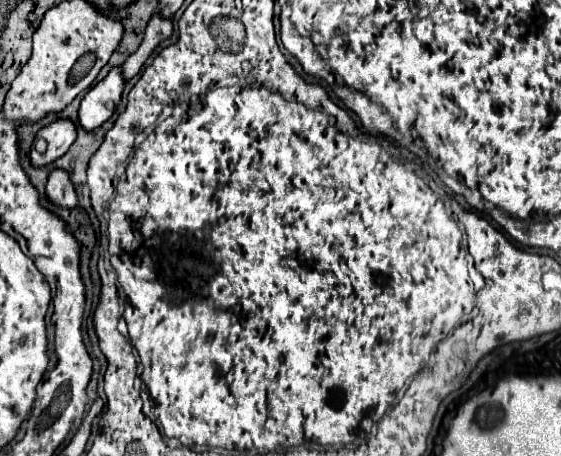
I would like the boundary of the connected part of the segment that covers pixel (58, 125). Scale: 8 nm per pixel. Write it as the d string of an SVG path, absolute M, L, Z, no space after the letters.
M58 118L48 126L40 128L34 140L34 148L30 152L32 164L44 166L64 156L66 150L76 140L76 132L78 132L78 126L70 118Z

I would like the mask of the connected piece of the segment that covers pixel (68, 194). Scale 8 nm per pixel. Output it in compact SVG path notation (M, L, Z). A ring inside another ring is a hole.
M54 168L50 172L48 184L46 184L46 196L54 204L58 204L58 206L74 208L78 204L78 196L76 196L76 190L74 190L74 182L72 182L68 170Z

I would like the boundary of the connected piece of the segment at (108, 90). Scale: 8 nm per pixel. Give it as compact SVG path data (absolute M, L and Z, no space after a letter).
M114 66L110 74L96 86L92 86L90 92L84 96L84 100L80 102L80 114L78 114L80 126L84 130L94 130L102 126L116 112L124 86L126 80L122 74L122 66Z

